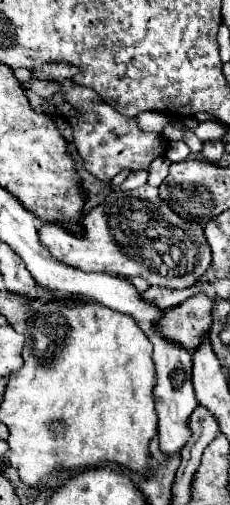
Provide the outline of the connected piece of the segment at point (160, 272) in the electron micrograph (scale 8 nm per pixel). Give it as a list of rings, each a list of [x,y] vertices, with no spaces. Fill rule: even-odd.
[[[115,189],[107,193],[101,205],[93,207],[83,217],[85,227],[83,237],[75,237],[63,227],[59,229],[57,225],[45,223],[43,227],[39,227],[41,245],[57,261],[69,267],[77,267],[81,271],[105,271],[105,273],[123,273],[129,277],[143,277],[149,285],[169,289],[193,287],[211,265],[211,249],[203,239],[203,227],[199,223],[179,219],[179,215],[175,215],[161,199],[157,203],[149,203],[149,207],[147,201],[149,195],[145,189],[135,189],[129,193]],[[111,213],[113,213],[113,231],[111,231]]]

